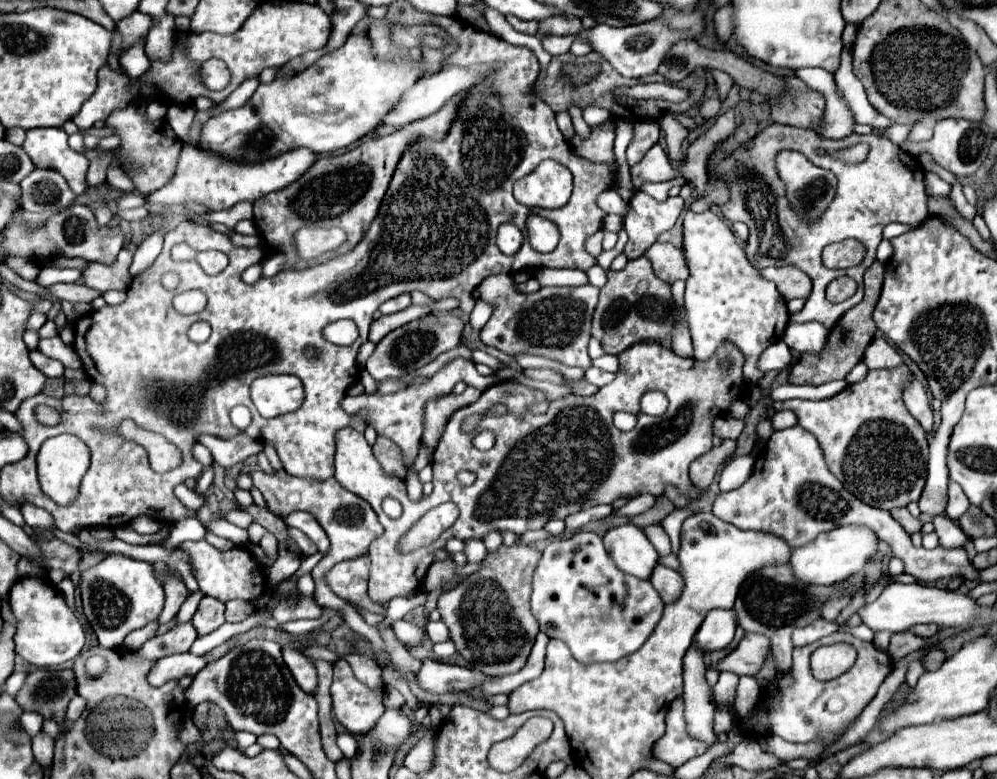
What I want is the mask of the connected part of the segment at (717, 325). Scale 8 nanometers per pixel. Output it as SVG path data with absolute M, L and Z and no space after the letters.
M687 210L683 216L683 254L689 268L685 314L697 360L707 360L723 340L729 340L745 354L745 380L757 384L765 376L765 372L757 370L759 356L783 336L789 310L775 284L761 278L761 272L745 258L745 250L737 244L731 228L729 236L725 234L725 226L725 220L711 210L703 214Z

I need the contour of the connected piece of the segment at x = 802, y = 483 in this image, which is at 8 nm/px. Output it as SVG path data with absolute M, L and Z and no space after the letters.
M801 426L773 432L771 440L765 444L755 462L753 476L741 488L733 492L721 492L713 504L713 514L743 530L759 530L781 536L793 548L805 546L813 542L817 534L837 526L863 524L871 528L879 540L885 540L891 546L893 556L905 562L905 572L913 574L919 582L935 582L939 578L951 576L977 580L971 578L971 574L977 574L977 568L969 562L965 548L915 548L909 534L905 534L905 530L891 518L889 512L873 508L845 492L841 482L827 470L817 438L813 438L813 434Z

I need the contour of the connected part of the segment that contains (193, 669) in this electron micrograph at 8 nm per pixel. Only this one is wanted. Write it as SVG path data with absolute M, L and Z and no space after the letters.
M191 652L161 658L161 660L157 660L155 668L149 672L149 684L161 686L171 678L179 680L183 676L195 676L205 664L207 664L205 656L197 656Z

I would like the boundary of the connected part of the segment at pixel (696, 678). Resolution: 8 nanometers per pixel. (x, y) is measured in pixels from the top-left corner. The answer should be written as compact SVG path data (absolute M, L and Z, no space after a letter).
M697 642L689 646L683 658L683 680L685 680L685 724L687 732L695 738L713 746L717 734L713 732L713 712L715 700L713 690L705 680L705 652Z

